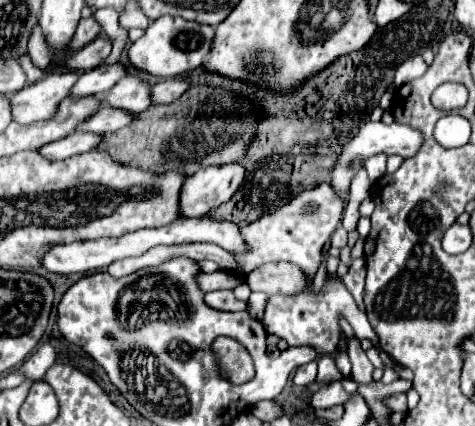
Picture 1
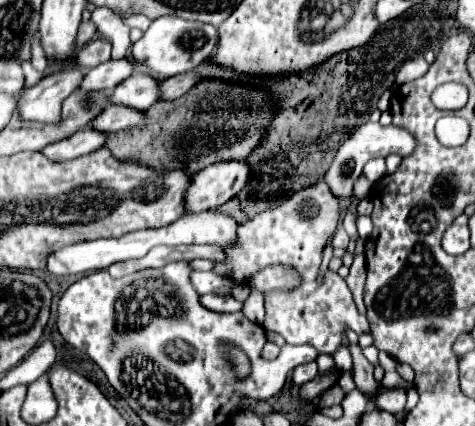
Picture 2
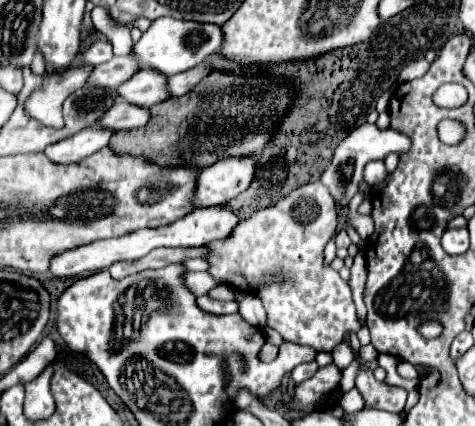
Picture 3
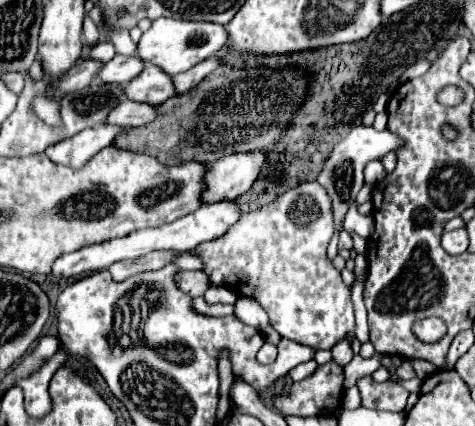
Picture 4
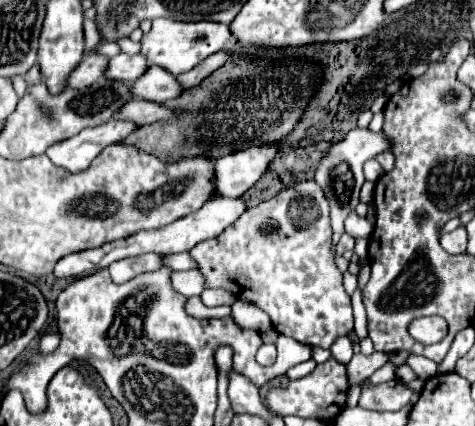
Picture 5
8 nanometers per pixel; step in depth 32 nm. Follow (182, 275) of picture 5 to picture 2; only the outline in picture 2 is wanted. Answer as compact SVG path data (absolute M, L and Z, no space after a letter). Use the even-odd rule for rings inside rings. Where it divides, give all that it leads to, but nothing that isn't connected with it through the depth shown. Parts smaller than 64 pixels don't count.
M192 272L190 278L192 278L190 282L192 282L194 290L200 292L200 294L208 294L208 292L220 288L220 286L234 286L232 280L216 276L214 272Z

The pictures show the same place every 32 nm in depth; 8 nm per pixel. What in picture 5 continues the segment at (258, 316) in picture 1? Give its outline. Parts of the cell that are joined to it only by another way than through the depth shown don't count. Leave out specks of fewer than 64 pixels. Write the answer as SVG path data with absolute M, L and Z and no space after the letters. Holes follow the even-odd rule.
M236 300L232 304L232 320L236 320L236 324L240 328L256 330L260 334L266 330L272 330L272 322L270 322L268 314L262 312L260 308L256 308L254 304L244 302L244 300Z

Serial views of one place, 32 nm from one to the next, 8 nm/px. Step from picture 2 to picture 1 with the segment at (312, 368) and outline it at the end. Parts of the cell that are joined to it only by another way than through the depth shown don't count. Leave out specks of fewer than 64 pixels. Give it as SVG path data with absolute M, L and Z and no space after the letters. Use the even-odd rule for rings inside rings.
M310 362L310 364L300 366L300 368L296 370L296 374L294 374L294 384L296 384L296 386L306 386L306 384L314 382L314 378L316 378L316 362Z

